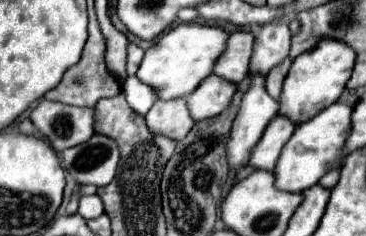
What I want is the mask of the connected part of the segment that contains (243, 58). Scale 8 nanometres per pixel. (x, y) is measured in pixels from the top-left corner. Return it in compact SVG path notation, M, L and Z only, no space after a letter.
M251 31L231 33L227 49L217 59L213 73L231 83L241 83L249 75L249 59L253 53L253 39L255 39L255 33L251 33Z

